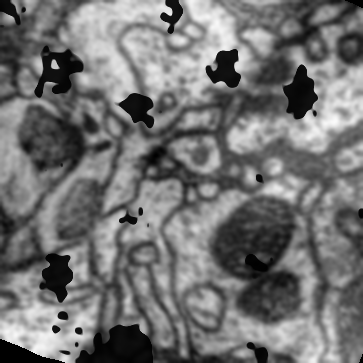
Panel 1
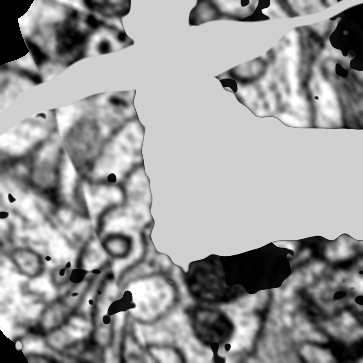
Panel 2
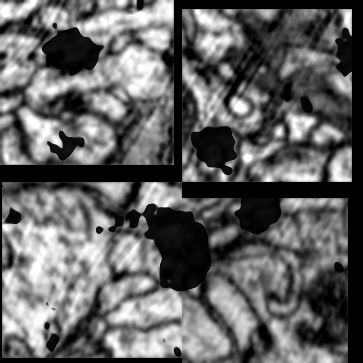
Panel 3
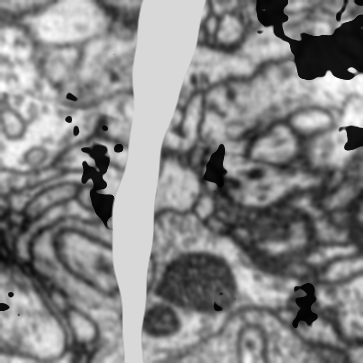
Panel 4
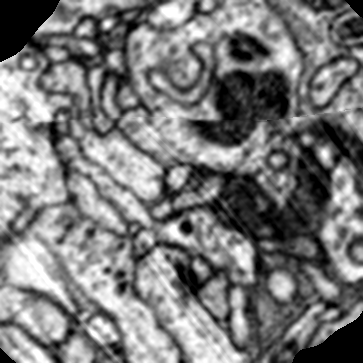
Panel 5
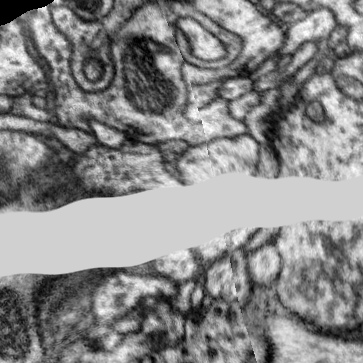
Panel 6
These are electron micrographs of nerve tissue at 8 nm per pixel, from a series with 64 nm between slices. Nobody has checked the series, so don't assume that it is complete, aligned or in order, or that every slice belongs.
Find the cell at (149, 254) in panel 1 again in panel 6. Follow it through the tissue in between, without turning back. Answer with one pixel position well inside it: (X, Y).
(232, 87)

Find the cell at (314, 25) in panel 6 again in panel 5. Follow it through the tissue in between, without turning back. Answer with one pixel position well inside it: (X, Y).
(88, 29)

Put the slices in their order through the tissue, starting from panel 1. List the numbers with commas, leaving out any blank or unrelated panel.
1, 2, 4, 5, 3, 6

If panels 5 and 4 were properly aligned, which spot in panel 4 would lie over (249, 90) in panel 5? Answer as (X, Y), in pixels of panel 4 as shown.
(191, 293)

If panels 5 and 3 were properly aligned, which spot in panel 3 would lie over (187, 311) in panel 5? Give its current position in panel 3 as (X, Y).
(91, 82)

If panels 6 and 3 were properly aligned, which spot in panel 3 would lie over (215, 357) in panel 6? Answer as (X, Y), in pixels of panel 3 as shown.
(12, 51)

